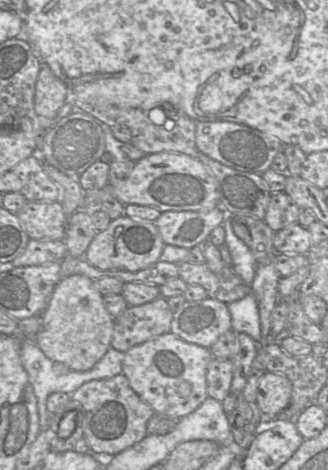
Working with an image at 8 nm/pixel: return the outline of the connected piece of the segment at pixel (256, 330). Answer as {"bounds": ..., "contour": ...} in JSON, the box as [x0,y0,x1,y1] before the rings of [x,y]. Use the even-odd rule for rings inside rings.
{"bounds":[227,291,267,345],"contour":[[[252,291],[244,298],[231,302],[227,306],[233,331],[249,335],[259,345],[267,343],[263,342],[258,304]]]}

